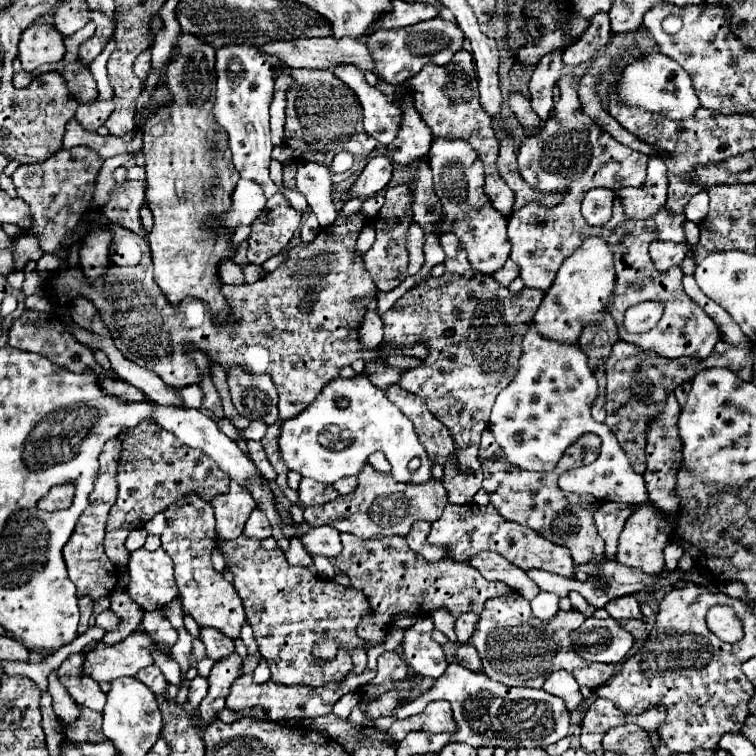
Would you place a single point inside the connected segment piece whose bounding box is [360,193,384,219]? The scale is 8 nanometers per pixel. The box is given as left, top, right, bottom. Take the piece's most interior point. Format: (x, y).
(372, 204)

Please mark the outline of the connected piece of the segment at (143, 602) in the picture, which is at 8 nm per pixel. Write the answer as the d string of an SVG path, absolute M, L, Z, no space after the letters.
M138 549L138 551L130 553L128 577L130 577L130 583L128 583L126 593L128 593L130 599L136 601L144 611L160 609L160 607L164 607L166 603L170 603L170 601L178 595L172 559L170 559L170 555L168 555L164 549L156 549L156 551Z

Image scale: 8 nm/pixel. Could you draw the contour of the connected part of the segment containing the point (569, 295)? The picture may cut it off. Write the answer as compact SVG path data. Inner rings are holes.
M588 237L584 243L562 263L552 287L546 291L534 319L544 337L578 343L580 329L588 323L600 321L602 311L608 307L608 295L614 287L614 256L608 243L601 237Z

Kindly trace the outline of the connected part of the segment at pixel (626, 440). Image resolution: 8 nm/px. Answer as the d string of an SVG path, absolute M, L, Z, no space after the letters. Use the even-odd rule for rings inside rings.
M618 341L612 347L612 353L606 361L606 425L616 435L620 447L628 455L628 461L636 473L646 471L644 463L644 423L660 411L660 403L664 403L664 395L668 391L674 391L676 385L682 385L684 381L690 381L696 371L702 371L704 367L742 367L742 379L750 379L752 375L752 347L750 343L744 343L740 347L728 347L724 341L720 341L708 359L698 357L680 357L680 359L666 359L660 355L644 353L636 349L634 345L628 345L624 341Z

